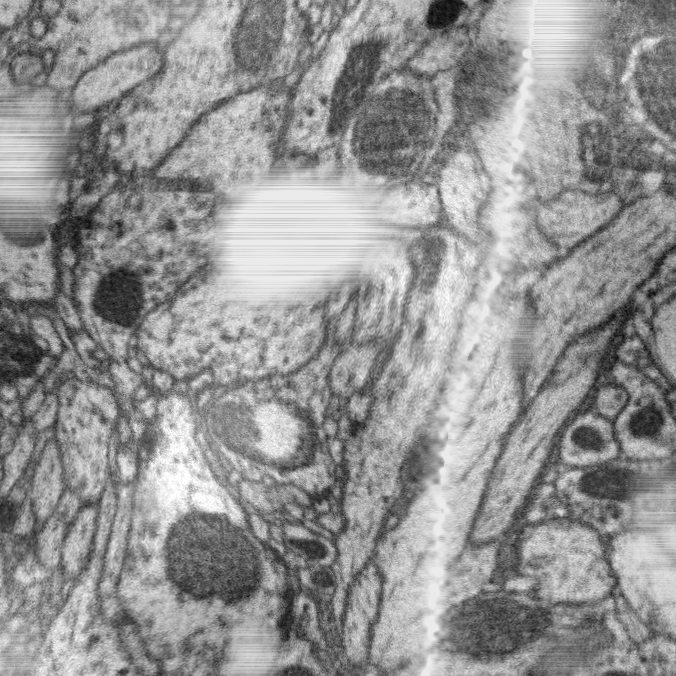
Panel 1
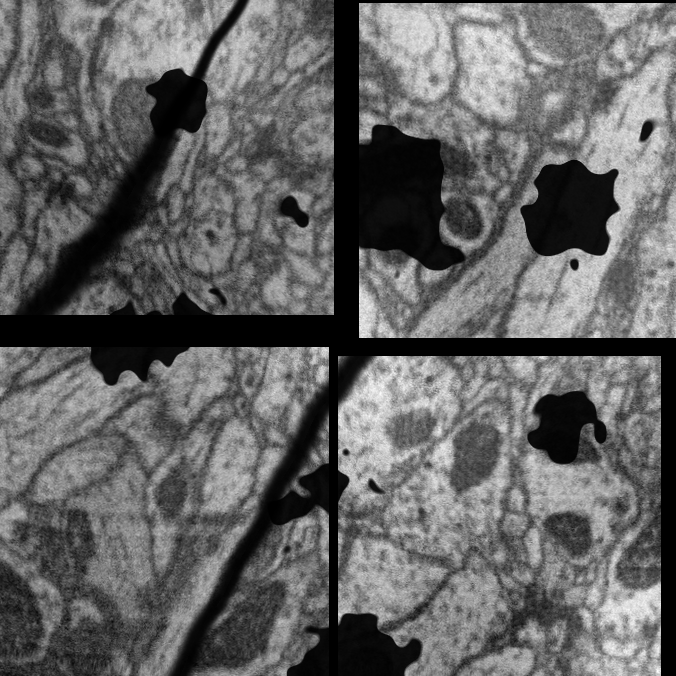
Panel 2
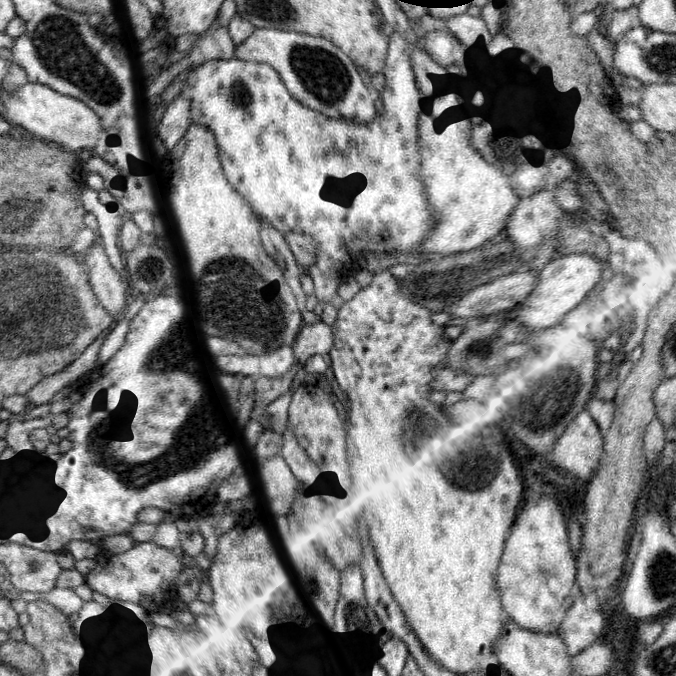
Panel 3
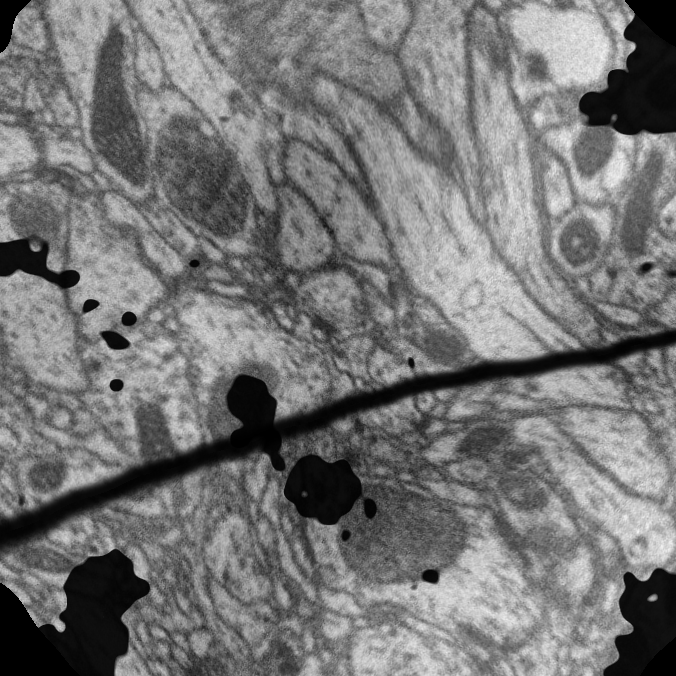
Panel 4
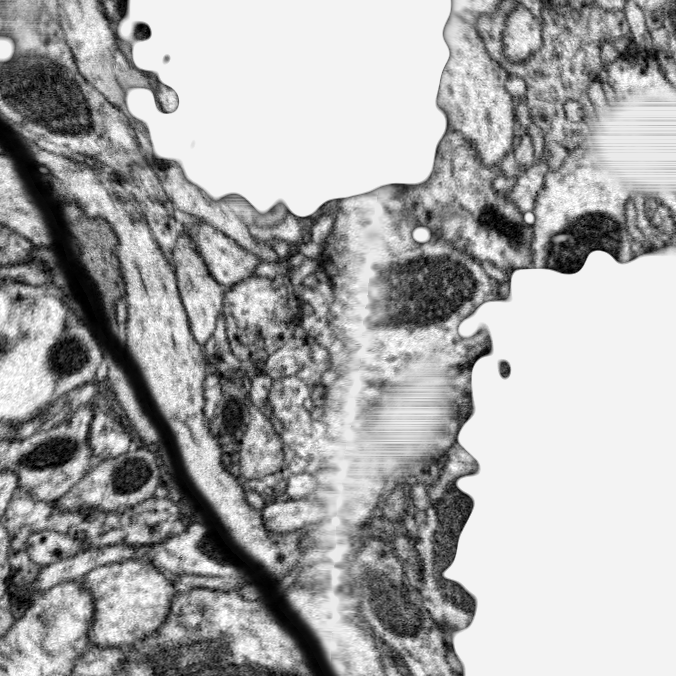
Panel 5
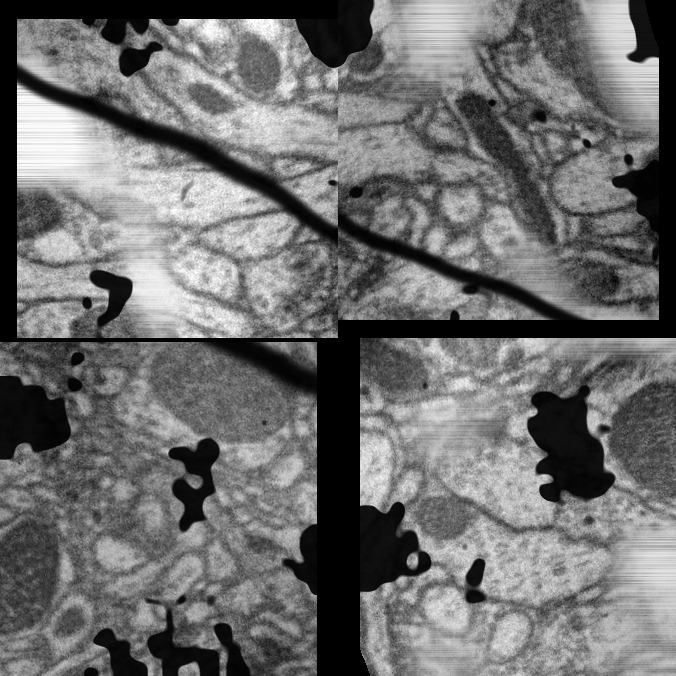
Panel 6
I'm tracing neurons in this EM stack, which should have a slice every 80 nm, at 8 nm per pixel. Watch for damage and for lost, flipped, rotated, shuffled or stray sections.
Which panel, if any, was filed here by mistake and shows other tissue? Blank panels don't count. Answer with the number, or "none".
3

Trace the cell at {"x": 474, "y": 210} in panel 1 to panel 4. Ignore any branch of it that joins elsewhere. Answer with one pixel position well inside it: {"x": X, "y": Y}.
{"x": 352, "y": 223}

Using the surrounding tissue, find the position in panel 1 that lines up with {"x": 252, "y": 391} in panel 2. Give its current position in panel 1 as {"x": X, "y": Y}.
{"x": 464, "y": 307}

